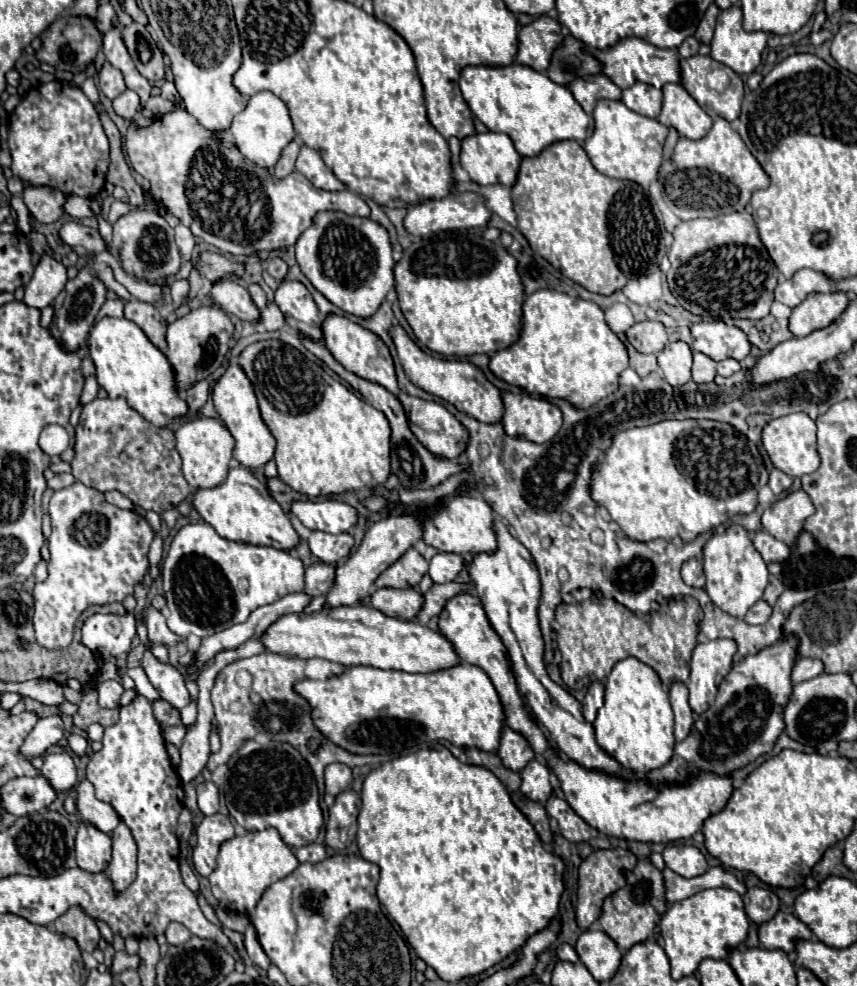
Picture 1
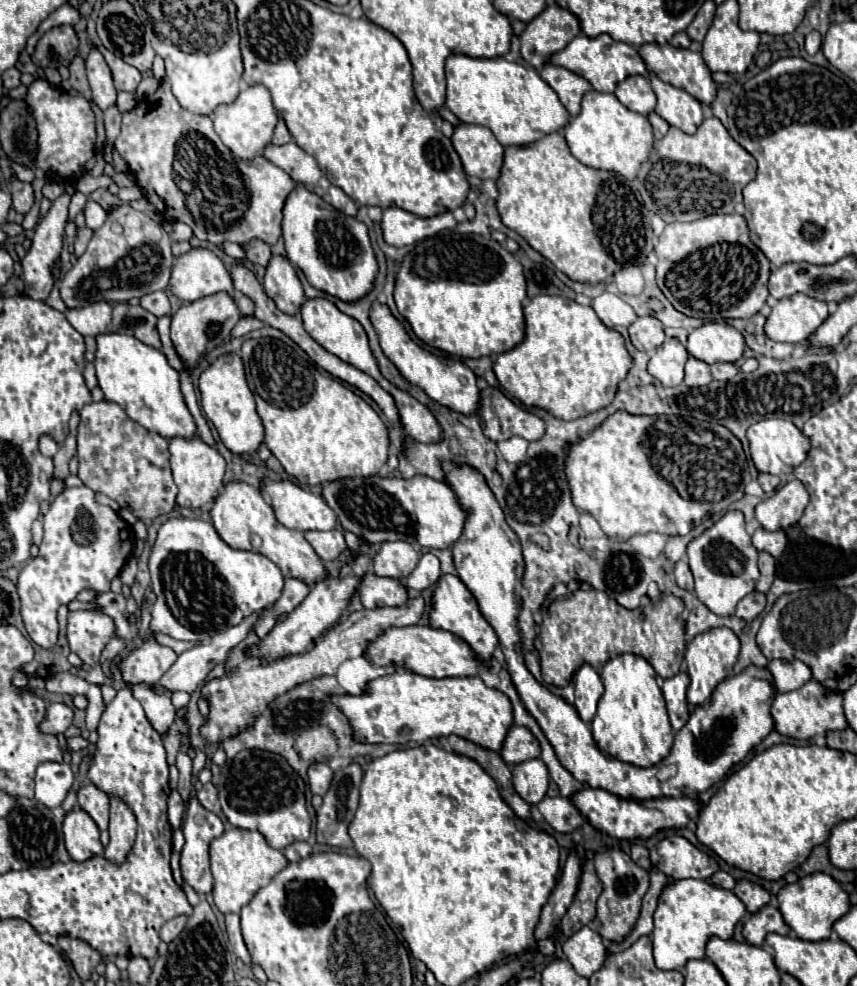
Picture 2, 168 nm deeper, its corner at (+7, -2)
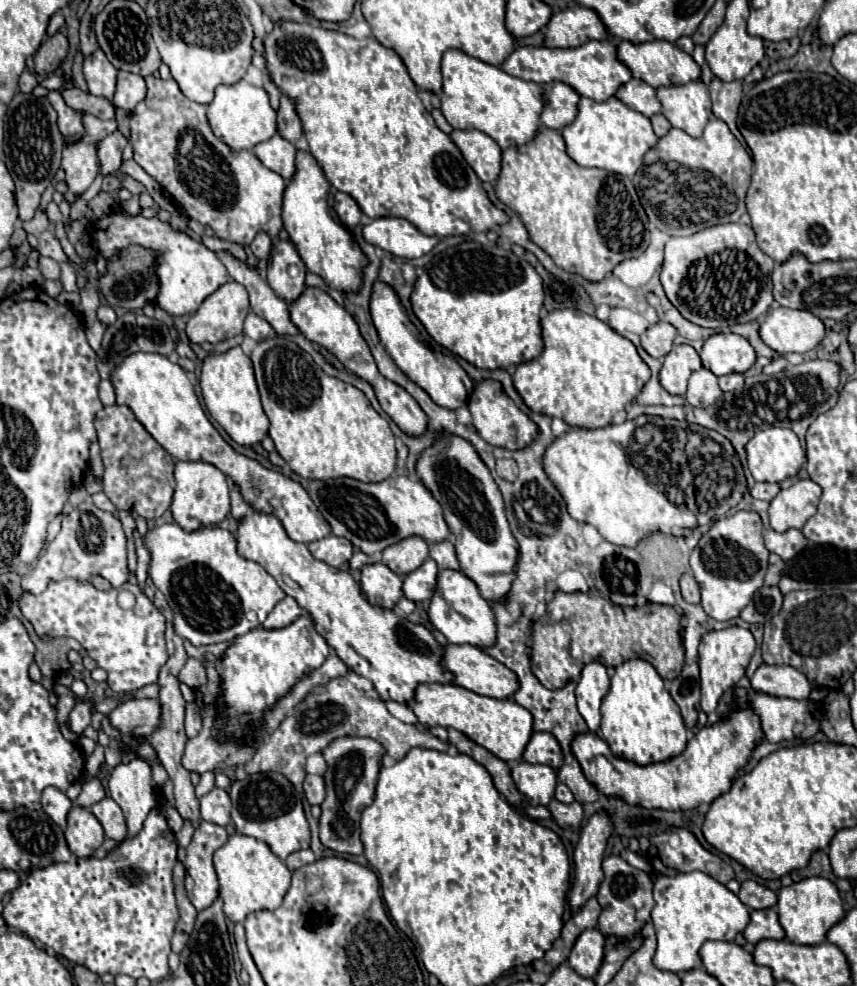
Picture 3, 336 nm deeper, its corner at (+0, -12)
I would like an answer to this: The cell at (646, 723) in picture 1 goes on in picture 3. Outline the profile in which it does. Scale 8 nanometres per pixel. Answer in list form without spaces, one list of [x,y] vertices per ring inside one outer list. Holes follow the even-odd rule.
[[[626,660],[612,676],[610,692],[602,700],[602,738],[614,756],[638,766],[666,762],[686,748],[686,726],[680,708],[664,690],[664,680],[646,660]]]

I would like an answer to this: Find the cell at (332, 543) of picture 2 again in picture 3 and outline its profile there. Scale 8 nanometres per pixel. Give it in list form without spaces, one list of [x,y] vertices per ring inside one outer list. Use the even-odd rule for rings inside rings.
[[[330,534],[322,540],[310,542],[308,548],[314,558],[318,558],[334,568],[340,568],[342,564],[346,564],[352,558],[352,542],[346,538],[338,538],[334,534]]]

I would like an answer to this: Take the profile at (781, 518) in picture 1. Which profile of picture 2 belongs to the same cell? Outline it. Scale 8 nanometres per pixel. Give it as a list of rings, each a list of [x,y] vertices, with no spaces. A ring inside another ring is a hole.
[[[789,480],[755,508],[755,516],[767,530],[787,530],[795,526],[809,504],[809,494],[801,480]]]

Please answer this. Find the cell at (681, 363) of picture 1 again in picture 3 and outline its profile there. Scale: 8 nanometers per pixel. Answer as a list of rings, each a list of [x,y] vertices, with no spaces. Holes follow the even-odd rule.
[[[688,344],[674,346],[664,358],[664,364],[660,370],[660,384],[668,394],[682,396],[686,392],[690,374],[700,368],[702,368],[700,358],[692,346]]]

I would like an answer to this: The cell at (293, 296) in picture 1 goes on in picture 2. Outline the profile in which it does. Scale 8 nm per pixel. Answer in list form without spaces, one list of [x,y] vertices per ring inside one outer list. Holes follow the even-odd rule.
[[[285,256],[271,258],[269,266],[265,268],[263,288],[279,310],[287,314],[299,314],[301,304],[305,302],[305,294],[293,264]]]

